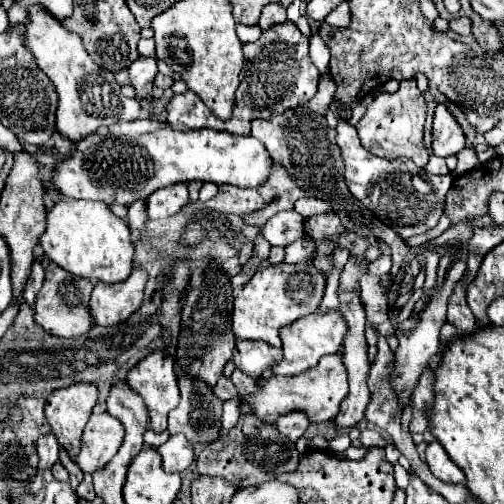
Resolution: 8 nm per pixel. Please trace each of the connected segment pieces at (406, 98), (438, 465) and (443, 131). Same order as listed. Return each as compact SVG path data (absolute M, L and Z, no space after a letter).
M403 80L399 90L389 94L381 92L369 106L365 116L357 124L357 132L361 138L361 144L373 152L375 156L383 158L397 158L405 156L411 158L417 166L425 166L429 160L429 152L423 144L423 124L425 124L425 100L421 92L417 90L415 80Z
M433 440L429 446L427 446L427 464L429 464L429 470L443 482L449 482L449 484L459 484L465 480L465 474L459 466L453 464L453 460L447 456L445 448Z
M439 104L435 108L435 120L433 120L433 144L431 150L435 156L447 158L455 156L465 148L465 134L459 128L457 120L449 114L449 110Z

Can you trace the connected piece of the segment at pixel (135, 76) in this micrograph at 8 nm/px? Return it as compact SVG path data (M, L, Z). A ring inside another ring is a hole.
M139 56L129 66L129 78L139 98L147 98L153 88L153 80L157 74L157 58L155 56Z

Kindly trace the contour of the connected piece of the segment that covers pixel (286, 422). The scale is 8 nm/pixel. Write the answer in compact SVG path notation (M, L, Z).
M297 410L297 412L289 412L289 414L283 414L279 420L277 420L277 428L281 434L285 434L291 442L297 442L303 432L307 430L309 426L309 418L305 412Z

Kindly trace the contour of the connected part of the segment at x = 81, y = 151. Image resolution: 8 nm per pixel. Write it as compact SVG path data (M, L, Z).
M143 118L143 120L135 120L135 122L117 122L117 126L103 126L95 134L89 134L87 138L83 138L77 144L75 152L71 154L71 158L67 158L65 162L59 162L57 164L57 172L53 174L53 186L65 198L81 198L81 200L97 200L97 202L105 202L105 204L123 204L123 206L129 206L131 202L135 202L135 200L147 200L147 196L153 194L155 190L165 188L165 186L171 186L171 184L177 184L177 182L201 180L201 182L215 182L219 186L221 184L233 184L233 186L241 186L241 188L255 188L255 186L261 186L263 182L267 182L267 178L271 174L271 168L273 168L273 160L269 158L269 152L253 136L235 136L235 134L219 132L219 130L211 130L211 128L205 128L205 130L187 130L183 126L169 126L167 122L161 122L161 120L155 120L155 118L151 118L151 120L149 118Z

